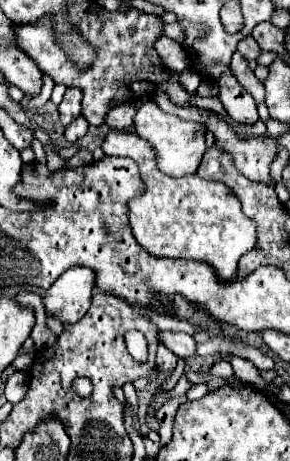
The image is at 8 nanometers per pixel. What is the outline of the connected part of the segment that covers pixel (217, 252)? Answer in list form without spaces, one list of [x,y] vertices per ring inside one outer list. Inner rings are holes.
[[[111,130],[105,136],[103,142],[105,154],[121,154],[135,160],[135,164],[141,170],[141,180],[145,182],[147,190],[141,198],[133,198],[129,202],[129,220],[133,228],[133,236],[139,242],[139,246],[157,258],[185,258],[185,260],[199,260],[209,266],[213,266],[217,278],[221,282],[235,280],[237,276],[237,262],[239,258],[249,252],[255,246],[255,224],[241,212],[241,204],[237,196],[223,184],[223,182],[211,182],[203,180],[197,174],[185,176],[185,178],[171,178],[157,170],[153,162],[153,150],[149,148],[149,142],[143,138],[137,138],[133,132],[115,132]]]

